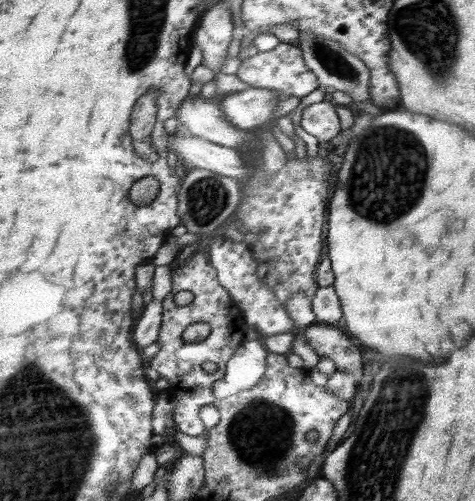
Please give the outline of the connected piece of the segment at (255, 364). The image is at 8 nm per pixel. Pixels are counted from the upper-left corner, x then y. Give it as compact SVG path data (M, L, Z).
M261 339L245 340L228 360L225 376L213 385L214 396L225 399L260 383L265 374L268 351Z

